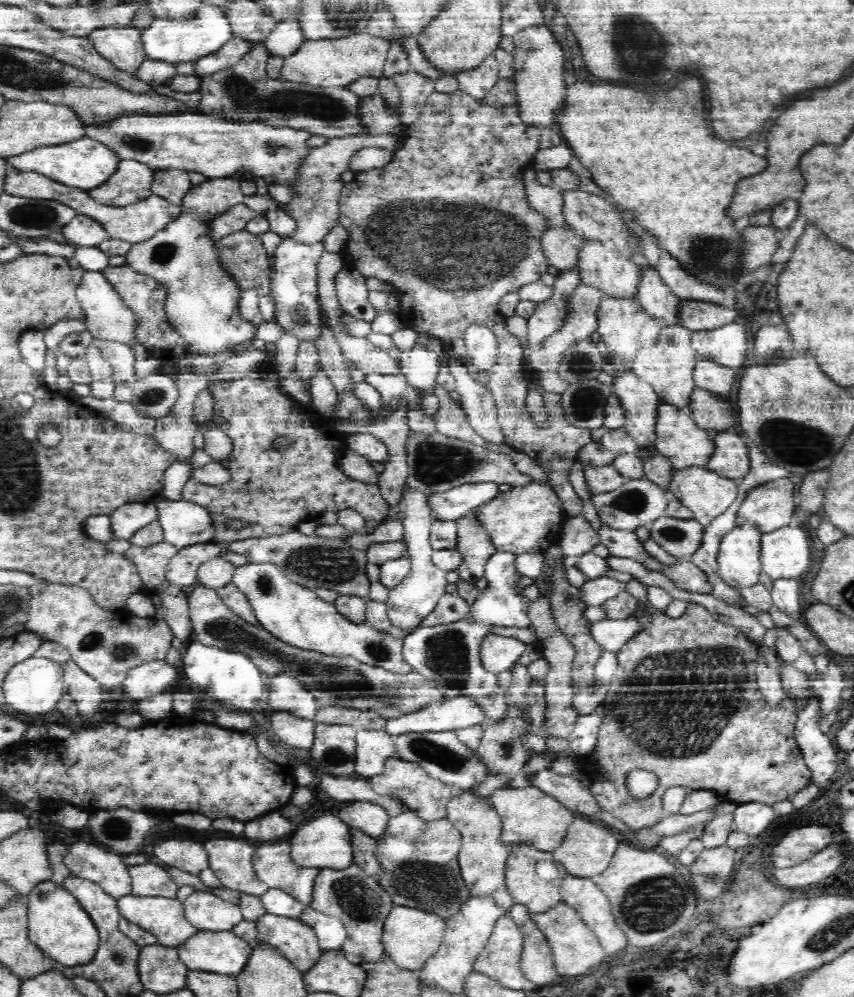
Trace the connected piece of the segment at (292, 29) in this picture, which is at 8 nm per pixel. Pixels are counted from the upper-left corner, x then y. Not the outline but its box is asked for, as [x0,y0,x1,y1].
[263,15,306,59]

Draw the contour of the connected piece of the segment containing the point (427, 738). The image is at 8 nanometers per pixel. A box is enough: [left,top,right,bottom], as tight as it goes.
[393,731,487,791]

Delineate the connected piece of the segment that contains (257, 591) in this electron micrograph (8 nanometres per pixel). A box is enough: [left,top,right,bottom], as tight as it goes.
[232,562,413,674]

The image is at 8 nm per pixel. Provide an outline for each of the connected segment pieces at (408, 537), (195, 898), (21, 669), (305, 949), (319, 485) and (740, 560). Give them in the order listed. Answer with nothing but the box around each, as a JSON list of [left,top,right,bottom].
[[386,482,449,631],[183,891,243,931],[3,656,66,714],[256,912,322,973],[182,359,392,542],[718,524,761,588]]

